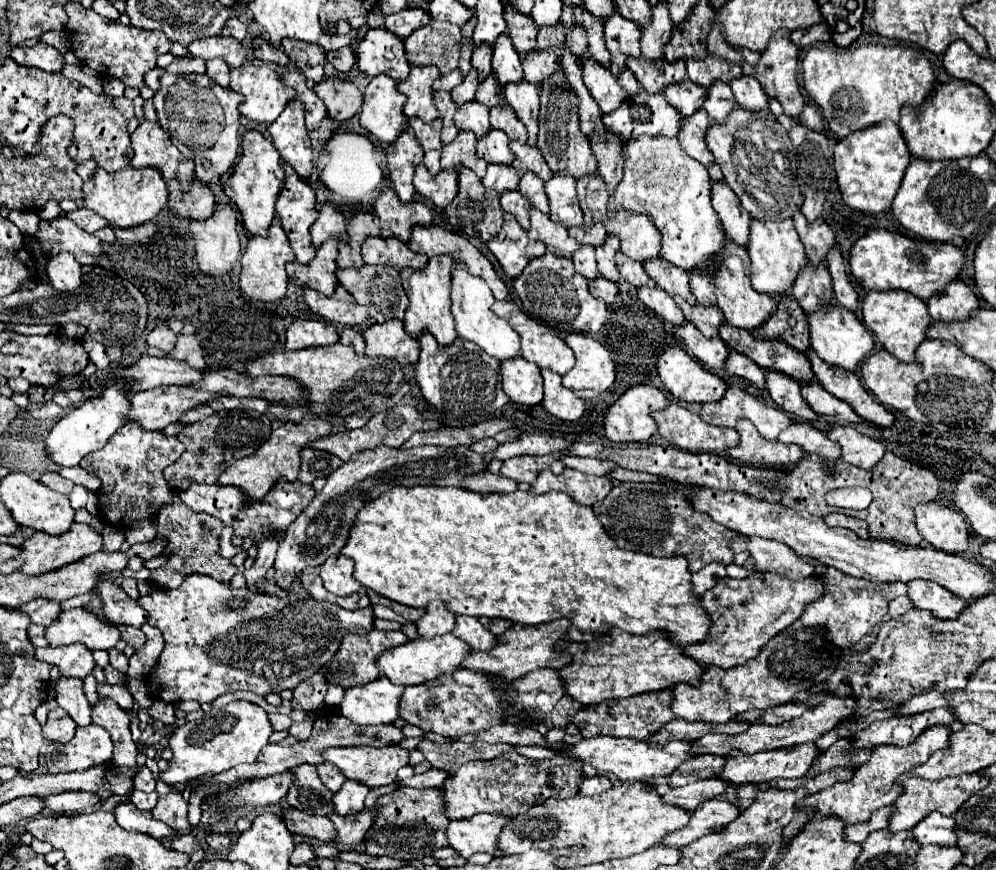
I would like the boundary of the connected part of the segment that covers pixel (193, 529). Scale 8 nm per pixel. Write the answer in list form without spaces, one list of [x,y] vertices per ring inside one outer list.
[[[175,493],[173,503],[165,505],[159,513],[157,513],[157,529],[159,529],[159,537],[167,537],[169,541],[169,549],[171,551],[171,559],[161,567],[155,569],[151,575],[151,581],[157,583],[159,587],[167,587],[173,589],[177,585],[181,585],[183,577],[189,573],[203,573],[203,575],[211,575],[217,581],[229,583],[233,579],[233,575],[237,573],[237,569],[229,563],[229,559],[221,559],[217,555],[217,541],[221,535],[221,521],[217,521],[211,515],[203,515],[203,513],[195,513],[191,511],[179,497],[179,493]]]

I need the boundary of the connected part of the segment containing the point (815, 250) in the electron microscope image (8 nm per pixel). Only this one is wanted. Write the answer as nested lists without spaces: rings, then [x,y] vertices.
[[[797,209],[797,213],[793,215],[793,221],[795,221],[801,243],[805,245],[805,253],[807,253],[809,261],[811,263],[825,261],[827,249],[835,243],[835,233],[825,223],[825,219],[819,217],[815,221],[807,221],[801,213],[801,209]]]

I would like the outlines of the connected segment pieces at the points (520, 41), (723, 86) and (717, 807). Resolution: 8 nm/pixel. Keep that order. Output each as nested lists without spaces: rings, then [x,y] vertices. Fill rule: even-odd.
[[[511,3],[505,5],[505,21],[507,21],[507,33],[513,39],[515,49],[519,55],[527,55],[529,51],[535,49],[535,37],[537,37],[537,27],[531,15],[519,13]]]
[[[713,81],[713,85],[707,89],[707,99],[703,105],[703,109],[709,113],[709,121],[723,123],[733,107],[735,107],[735,97],[731,93],[729,83]]]
[[[723,799],[705,801],[705,805],[697,807],[691,813],[689,825],[685,825],[685,829],[679,829],[677,833],[669,833],[669,837],[665,837],[665,841],[663,841],[663,845],[685,847],[703,835],[721,831],[725,825],[729,825],[733,819],[737,819],[739,813],[741,813],[739,805],[735,805],[731,801],[723,801]]]

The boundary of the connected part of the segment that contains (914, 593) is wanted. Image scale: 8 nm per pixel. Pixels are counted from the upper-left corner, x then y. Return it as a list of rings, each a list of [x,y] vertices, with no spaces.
[[[915,579],[909,583],[907,595],[911,597],[917,609],[929,609],[933,611],[935,617],[941,617],[941,619],[957,617],[967,605],[975,601],[975,599],[961,599],[949,593],[949,589],[933,581],[921,581],[921,579]]]

